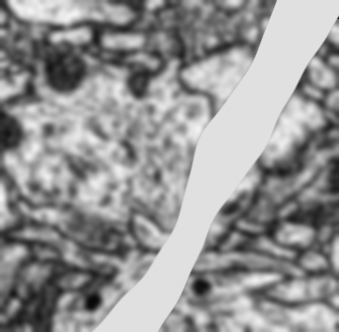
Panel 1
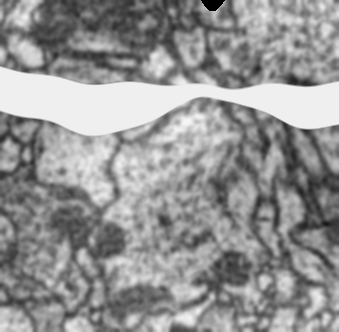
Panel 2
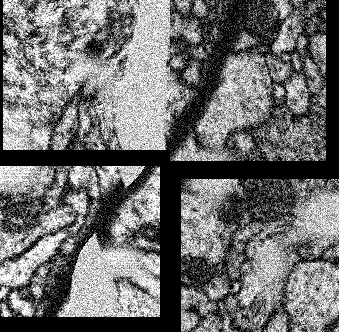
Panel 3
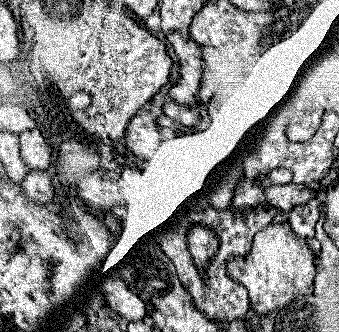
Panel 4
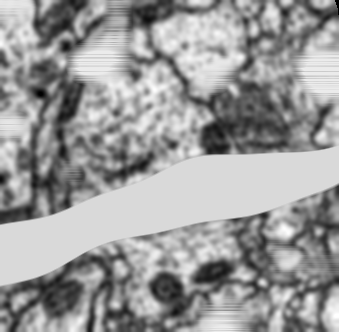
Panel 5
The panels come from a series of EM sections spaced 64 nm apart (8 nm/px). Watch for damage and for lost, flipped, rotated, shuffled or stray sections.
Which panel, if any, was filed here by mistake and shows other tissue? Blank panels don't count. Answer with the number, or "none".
4

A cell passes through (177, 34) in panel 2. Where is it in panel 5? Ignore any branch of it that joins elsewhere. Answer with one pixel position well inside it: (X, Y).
(94, 7)

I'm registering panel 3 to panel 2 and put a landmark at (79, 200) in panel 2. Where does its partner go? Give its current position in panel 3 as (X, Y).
(236, 149)

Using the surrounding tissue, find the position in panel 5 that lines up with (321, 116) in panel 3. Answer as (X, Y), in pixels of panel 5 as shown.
(297, 32)

